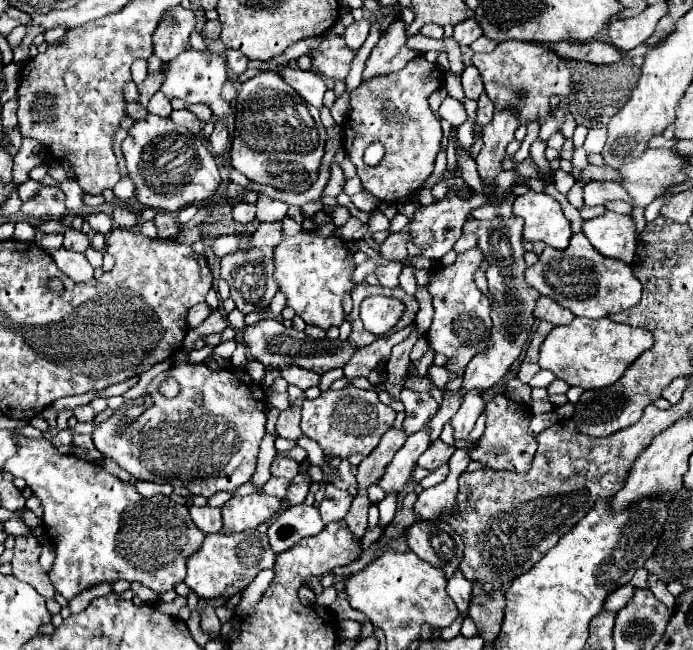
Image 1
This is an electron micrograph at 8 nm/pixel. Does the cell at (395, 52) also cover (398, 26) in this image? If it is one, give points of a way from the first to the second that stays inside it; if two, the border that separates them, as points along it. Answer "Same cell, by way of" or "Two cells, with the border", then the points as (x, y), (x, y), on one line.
Same cell, by way of (394, 39)

